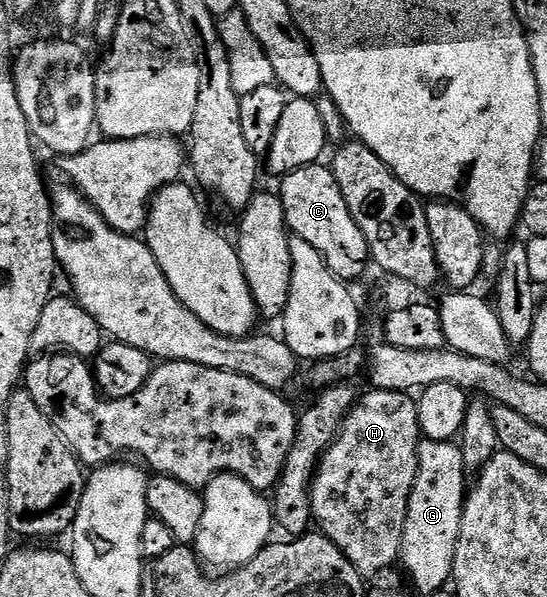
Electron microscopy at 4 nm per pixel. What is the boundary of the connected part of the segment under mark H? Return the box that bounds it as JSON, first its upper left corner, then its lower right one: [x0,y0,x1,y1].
[311,388,419,579]

